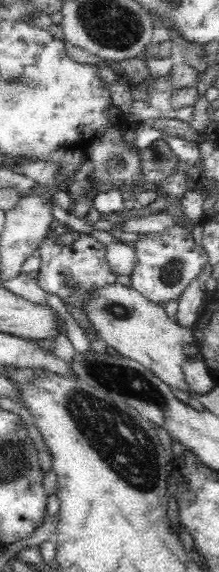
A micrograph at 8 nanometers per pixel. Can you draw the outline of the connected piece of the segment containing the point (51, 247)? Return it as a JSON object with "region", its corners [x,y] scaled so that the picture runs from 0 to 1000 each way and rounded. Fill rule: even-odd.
{"region":[[[402,409],[338,421],[329,428],[292,428],[288,432],[251,425],[247,420],[251,416],[192,420],[178,428],[169,446],[187,451],[187,460],[160,493],[215,516],[260,516],[301,537],[370,540],[393,549],[384,526],[365,524],[356,514],[329,514],[320,507],[292,503],[292,481],[324,484],[333,491],[352,491],[406,512],[411,509],[447,507],[452,502],[525,495],[534,481],[502,467],[484,428],[429,416],[429,413],[402,413]]]}

